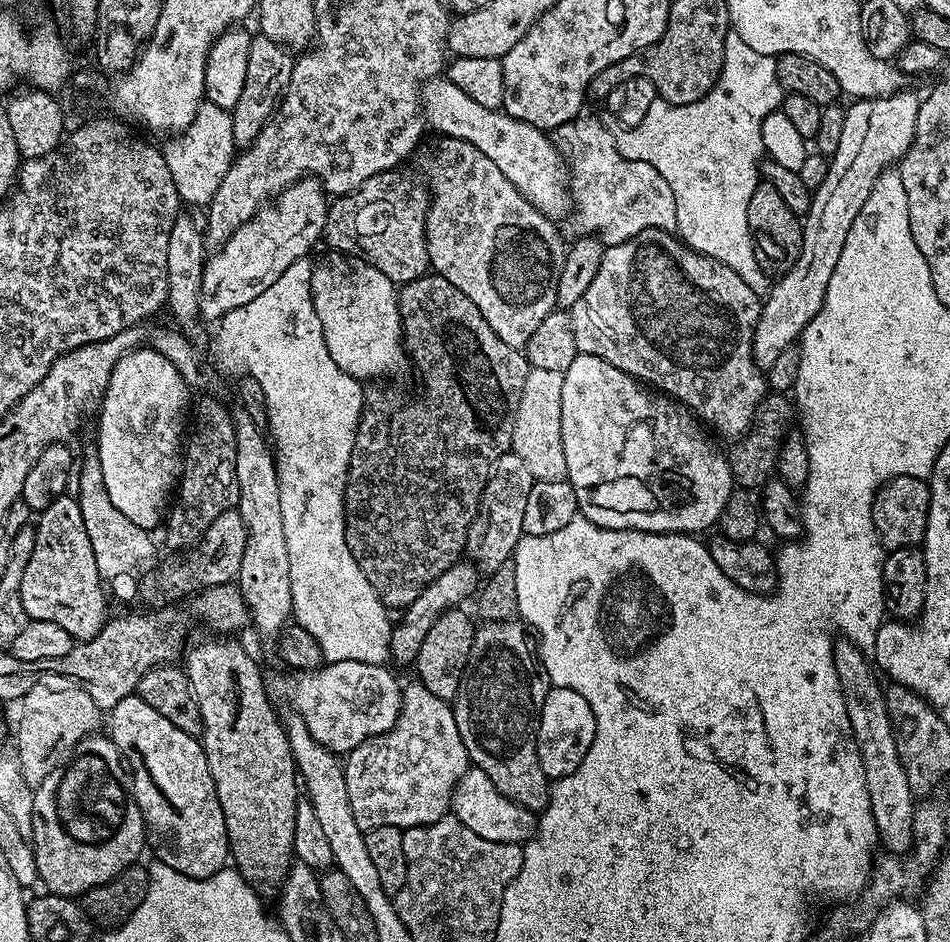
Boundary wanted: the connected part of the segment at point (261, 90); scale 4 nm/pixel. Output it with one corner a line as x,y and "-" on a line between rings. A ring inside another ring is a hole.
256,34
253,35
250,46
250,58
246,62
246,82
242,82
242,95
238,102
231,108
232,129
234,142
237,146
247,146
258,138
262,126
276,110
284,95
286,86
290,82
294,56
289,49
282,47
278,42
270,42
270,38

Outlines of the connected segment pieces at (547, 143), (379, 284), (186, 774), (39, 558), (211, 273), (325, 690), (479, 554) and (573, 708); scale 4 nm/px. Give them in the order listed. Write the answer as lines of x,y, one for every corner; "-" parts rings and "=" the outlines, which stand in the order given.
446,78
429,80
424,85
422,111
427,127
431,131
433,128
433,133
478,146
478,150
482,150
482,154
486,154
486,158
490,158
490,162
494,162
494,166
498,166
498,170
502,170
516,189
549,220
558,222
567,212
569,215
573,211
568,166
545,129
530,126
530,122
522,122
503,110
478,106
466,90
458,90
458,86
=
328,254
320,265
312,268
312,305
318,314
318,322
322,322
322,334
326,338
326,350
330,350
330,358
346,374
361,382
380,382
383,376
396,376
406,368
404,351
404,331
400,321
400,298
397,285
393,284
382,270
368,264
355,254
=
135,694
122,698
110,710
106,724
112,727
110,738
116,744
123,763
130,773
130,795
140,807
144,819
144,835
147,847
159,863
174,866
176,872
190,878
210,878
229,863
230,849
226,834
226,818
218,802
214,778
210,778
210,766
206,762
203,743
197,737
186,734
174,726
154,706
146,706
=
65,494
50,502
50,506
39,513
34,527
34,554
30,554
30,562
26,562
20,591
28,619
54,622
54,626
62,626
76,642
94,638
104,628
110,613
104,601
106,588
98,574
94,549
90,547
75,495
=
305,178
285,188
279,196
263,205
245,224
238,226
234,234
222,247
215,249
204,261
202,274
202,290
200,291
199,319
219,322
230,310
238,310
238,306
246,306
246,302
254,302
258,294
270,290
278,278
292,264
299,264
304,255
317,243
321,243
328,217
329,197
326,195
323,184
315,178
=
328,662
309,672
297,671
288,684
291,711
306,722
306,730
331,752
347,754
371,736
386,734
400,713
402,684
384,664
=
507,451
496,459
484,495
480,497
480,513
468,531
467,555
481,573
489,574
499,569
506,560
512,559
520,537
524,535
522,517
533,486
532,475
526,462
514,451
=
549,687
546,702
542,706
540,724
536,727
536,753
544,775
559,778
578,770
578,766
582,766
582,758
586,758
586,750
590,750
595,740
596,723
586,698
574,690

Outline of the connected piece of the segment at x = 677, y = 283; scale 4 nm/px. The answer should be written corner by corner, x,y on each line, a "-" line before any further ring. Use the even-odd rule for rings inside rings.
649,230
640,232
632,239
624,240
620,244
605,247
604,257
600,259
598,274
594,274
594,282
590,282
590,286
586,286
586,294
582,294
582,298
578,298
578,302
572,304
570,315
577,353
594,354
598,358
610,362
610,366
630,374
635,380
647,382
653,389
659,390
663,395
671,396
673,400
683,404
709,429
717,428
724,436
739,438
751,428
754,410
760,407
769,391
765,373
757,366
756,360
752,356
752,339
754,338
754,328
760,317
761,303
761,297
756,295
754,290
750,290
750,286
746,286
746,282
742,282
742,278
738,274
734,274
734,270
730,270
730,266
726,266
720,260
705,256
697,249
687,247
684,241
673,235
671,231

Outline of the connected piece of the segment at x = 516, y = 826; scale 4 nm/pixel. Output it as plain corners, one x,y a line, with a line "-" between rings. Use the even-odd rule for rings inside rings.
475,766
469,767
468,773
456,783
456,788
452,792
450,812
455,819
470,826
474,834
479,834
482,838
490,838
490,842
523,845
536,835
538,827
537,813
506,798
506,794
502,794
498,786
494,786
494,782
486,778
482,769

